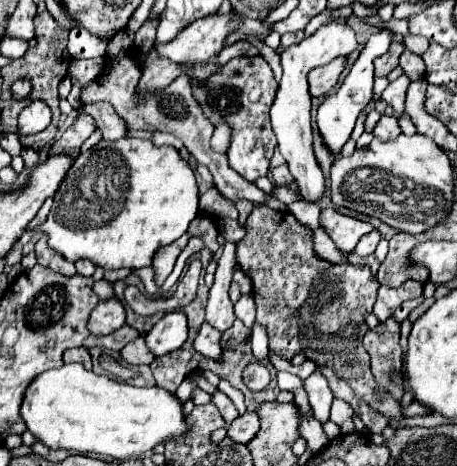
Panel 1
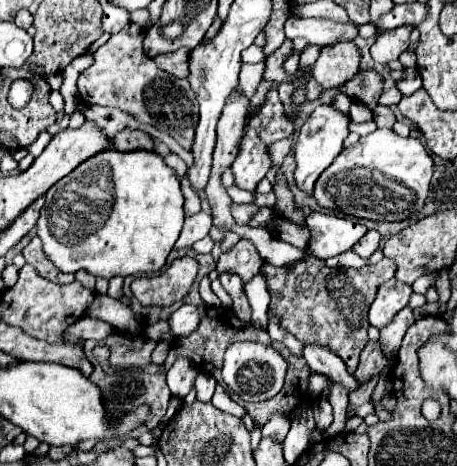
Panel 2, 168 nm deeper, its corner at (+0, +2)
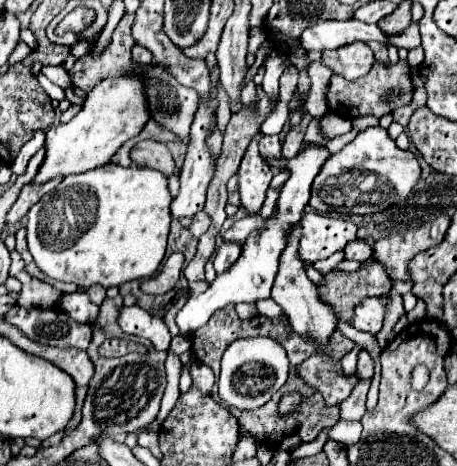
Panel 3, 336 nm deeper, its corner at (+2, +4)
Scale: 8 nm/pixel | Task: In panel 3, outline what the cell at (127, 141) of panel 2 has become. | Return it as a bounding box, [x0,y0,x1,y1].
[131,141,179,177]

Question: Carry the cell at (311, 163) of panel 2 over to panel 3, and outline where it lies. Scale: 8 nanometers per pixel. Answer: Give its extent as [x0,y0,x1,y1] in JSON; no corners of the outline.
[175,147,329,335]

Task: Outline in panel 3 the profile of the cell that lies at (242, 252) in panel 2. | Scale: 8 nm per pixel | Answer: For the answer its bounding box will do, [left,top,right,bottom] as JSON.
[223,215,263,243]

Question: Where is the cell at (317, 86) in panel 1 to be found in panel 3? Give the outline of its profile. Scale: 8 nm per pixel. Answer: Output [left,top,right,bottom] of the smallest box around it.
[323,41,375,79]

